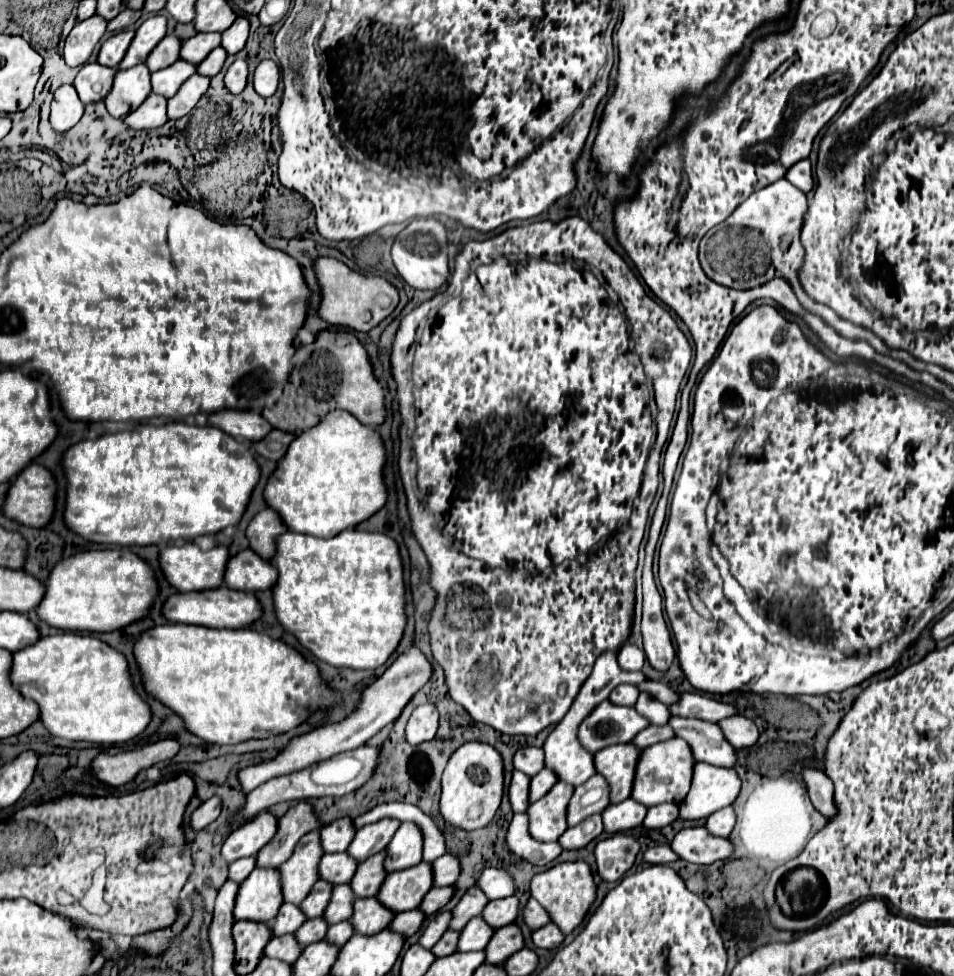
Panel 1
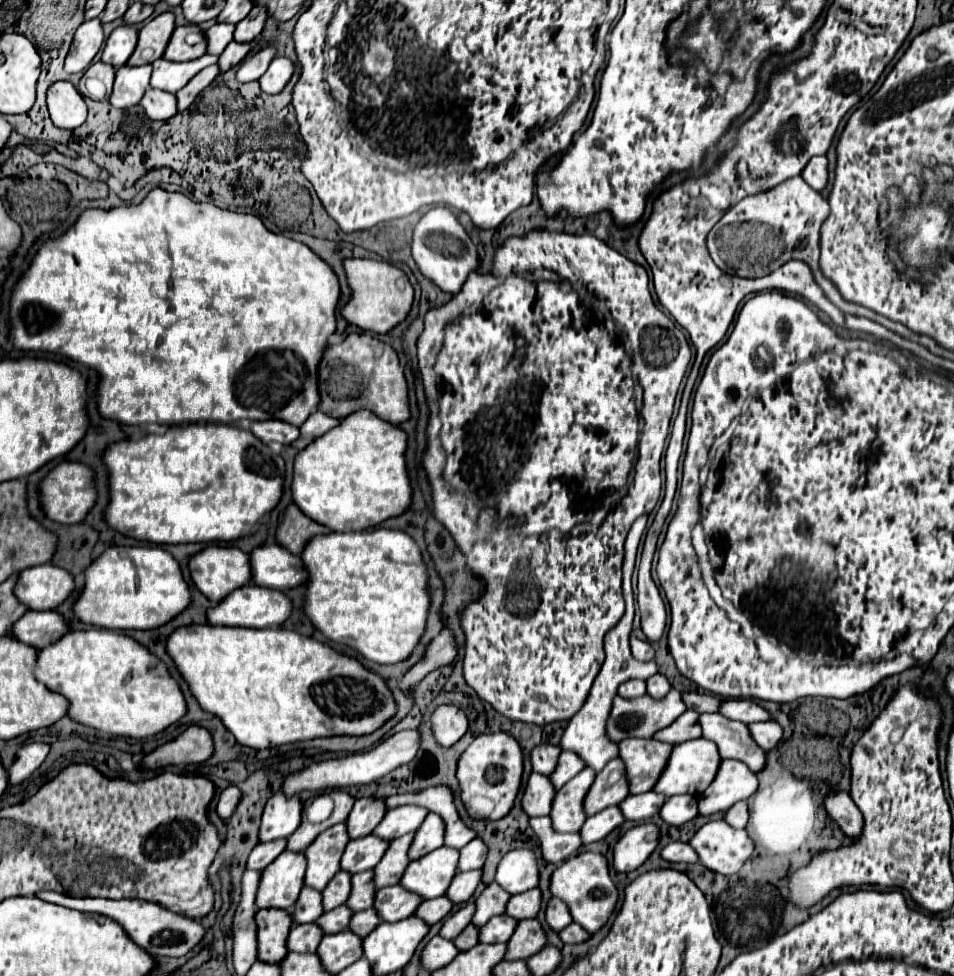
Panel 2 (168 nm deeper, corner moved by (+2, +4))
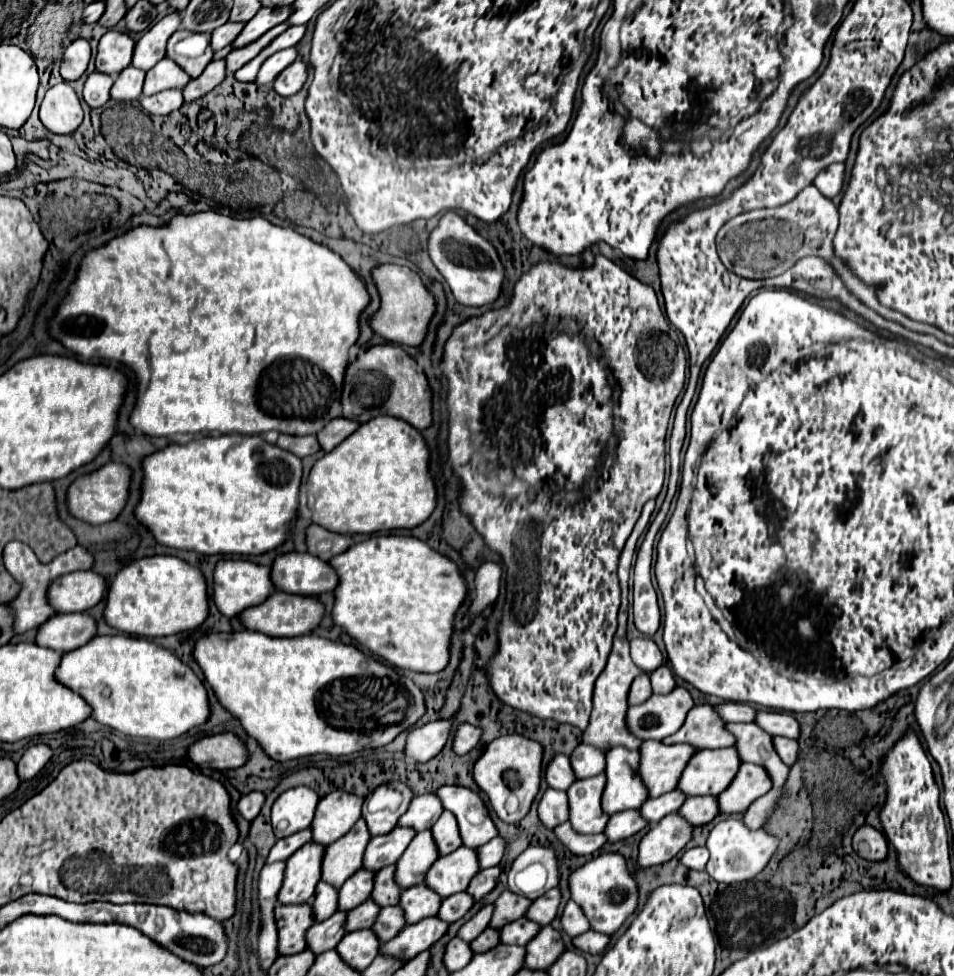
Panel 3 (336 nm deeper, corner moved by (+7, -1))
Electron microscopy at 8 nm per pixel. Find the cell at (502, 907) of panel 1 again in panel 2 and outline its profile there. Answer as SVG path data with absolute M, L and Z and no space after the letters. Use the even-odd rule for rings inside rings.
M538 888L522 892L522 894L514 894L514 896L510 896L510 902L506 904L506 914L510 914L512 918L518 918L518 920L534 918L540 908L540 898L542 898L542 894Z

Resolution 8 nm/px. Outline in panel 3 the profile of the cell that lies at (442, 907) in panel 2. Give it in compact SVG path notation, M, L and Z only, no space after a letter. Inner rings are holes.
M457 893L455 897L447 897L441 905L441 911L439 911L439 919L445 919L447 923L455 923L459 921L471 907L475 905L475 899L469 895L469 893Z

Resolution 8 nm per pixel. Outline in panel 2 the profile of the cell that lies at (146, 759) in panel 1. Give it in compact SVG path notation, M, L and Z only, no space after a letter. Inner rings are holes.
M188 726L174 740L158 746L142 758L142 770L158 770L170 764L196 764L212 756L212 736L202 726Z

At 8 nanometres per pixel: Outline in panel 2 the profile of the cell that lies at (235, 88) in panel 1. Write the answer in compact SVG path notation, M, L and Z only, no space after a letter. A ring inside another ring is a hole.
M258 50L258 52L254 52L254 54L248 54L238 66L236 66L236 80L238 82L252 82L252 80L258 80L264 72L266 72L266 68L268 68L268 64L270 64L270 60L274 58L274 50Z

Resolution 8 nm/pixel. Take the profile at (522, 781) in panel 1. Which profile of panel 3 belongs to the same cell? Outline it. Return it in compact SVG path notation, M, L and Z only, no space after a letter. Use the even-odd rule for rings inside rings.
M547 789L543 799L539 801L539 819L543 821L545 827L553 829L557 823L569 821L569 799L565 791L557 789Z

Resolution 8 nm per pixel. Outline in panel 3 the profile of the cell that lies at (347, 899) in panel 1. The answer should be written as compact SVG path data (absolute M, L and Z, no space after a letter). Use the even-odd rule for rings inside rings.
M395 865L383 867L375 875L375 889L373 889L371 899L377 901L377 903L381 903L381 907L395 905L397 899L399 899L399 895L401 895L401 887L397 887L393 875L395 875Z

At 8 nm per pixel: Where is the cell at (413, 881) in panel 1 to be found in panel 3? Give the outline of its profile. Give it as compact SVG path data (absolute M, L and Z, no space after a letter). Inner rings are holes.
M459 847L451 855L445 855L433 863L427 871L425 885L437 891L441 897L455 895L469 887L469 881L477 875L477 849Z

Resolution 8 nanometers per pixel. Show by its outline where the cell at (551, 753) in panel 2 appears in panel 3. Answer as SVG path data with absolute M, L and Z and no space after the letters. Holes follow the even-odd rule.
M567 755L553 757L553 761L545 769L545 779L553 789L567 791L571 787L571 783L577 781L577 777L573 775L573 767L569 763L569 757Z

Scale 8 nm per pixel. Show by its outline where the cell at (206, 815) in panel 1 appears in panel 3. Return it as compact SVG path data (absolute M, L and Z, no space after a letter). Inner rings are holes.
M253 791L253 793L249 793L247 797L241 797L241 799L239 799L239 803L237 803L237 813L239 813L241 817L253 821L253 819L259 815L263 803L265 803L265 793Z

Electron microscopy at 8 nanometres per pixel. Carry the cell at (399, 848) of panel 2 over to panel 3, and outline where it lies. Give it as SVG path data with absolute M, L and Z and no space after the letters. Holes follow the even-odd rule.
M431 831L417 833L403 857L397 861L397 873L395 881L401 885L401 889L415 887L425 881L425 871L429 871L429 865L433 865L439 859L437 843L433 843Z

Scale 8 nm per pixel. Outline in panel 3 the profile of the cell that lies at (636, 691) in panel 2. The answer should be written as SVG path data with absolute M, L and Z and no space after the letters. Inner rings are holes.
M639 675L633 685L631 685L631 691L629 691L629 705L639 705L643 701L647 701L649 697L653 695L651 691L651 679L649 675Z

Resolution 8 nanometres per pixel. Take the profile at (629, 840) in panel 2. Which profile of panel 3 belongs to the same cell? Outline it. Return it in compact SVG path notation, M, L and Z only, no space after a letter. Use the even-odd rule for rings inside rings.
M679 813L663 817L651 831L643 837L639 845L639 863L641 867L663 865L671 861L681 849L693 839L693 825L685 821Z

